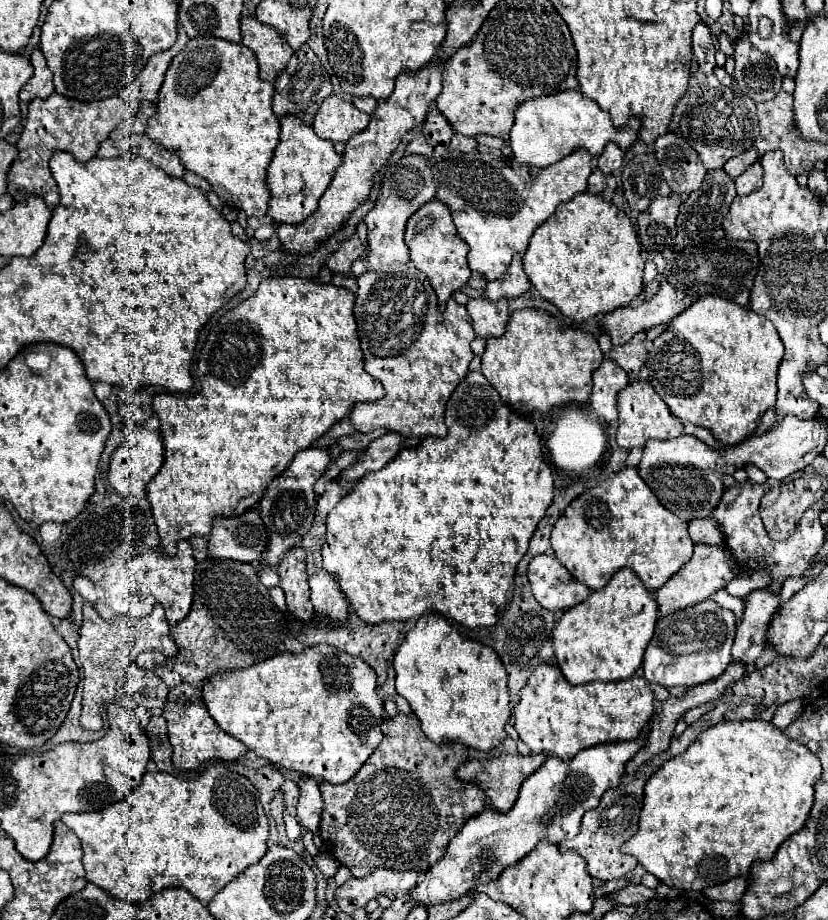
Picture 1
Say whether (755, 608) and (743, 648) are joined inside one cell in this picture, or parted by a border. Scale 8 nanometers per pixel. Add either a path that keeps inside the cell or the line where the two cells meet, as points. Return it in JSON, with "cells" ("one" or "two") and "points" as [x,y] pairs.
{"cells":"one","points":[[746,628]]}

